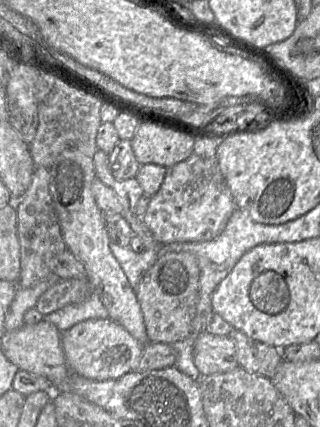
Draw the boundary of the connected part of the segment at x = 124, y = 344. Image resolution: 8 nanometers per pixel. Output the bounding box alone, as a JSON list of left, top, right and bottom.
[61,318,144,380]

